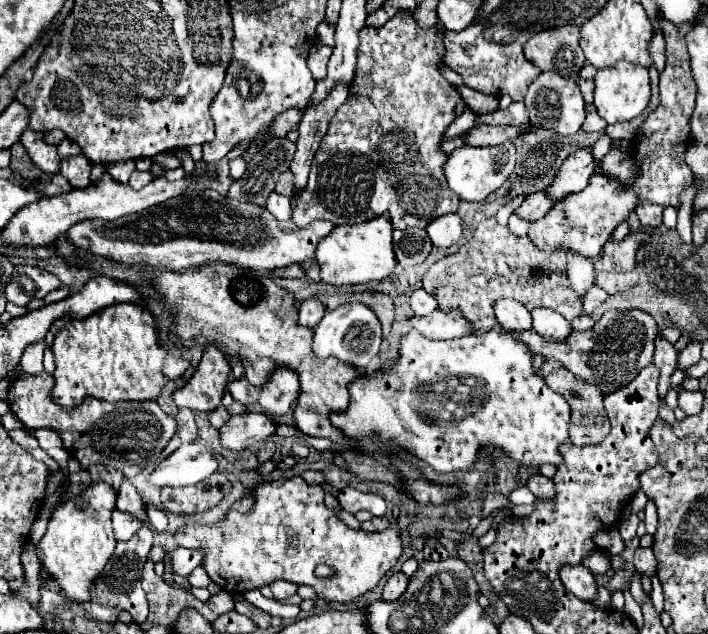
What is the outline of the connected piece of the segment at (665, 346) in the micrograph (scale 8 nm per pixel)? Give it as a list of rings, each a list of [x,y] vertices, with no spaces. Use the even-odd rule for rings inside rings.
[[[656,336],[654,338],[654,356],[652,356],[652,364],[658,368],[660,378],[658,378],[658,396],[660,400],[666,398],[666,392],[670,390],[670,376],[676,370],[676,356],[678,350],[674,348],[674,344],[670,344],[666,338]]]

